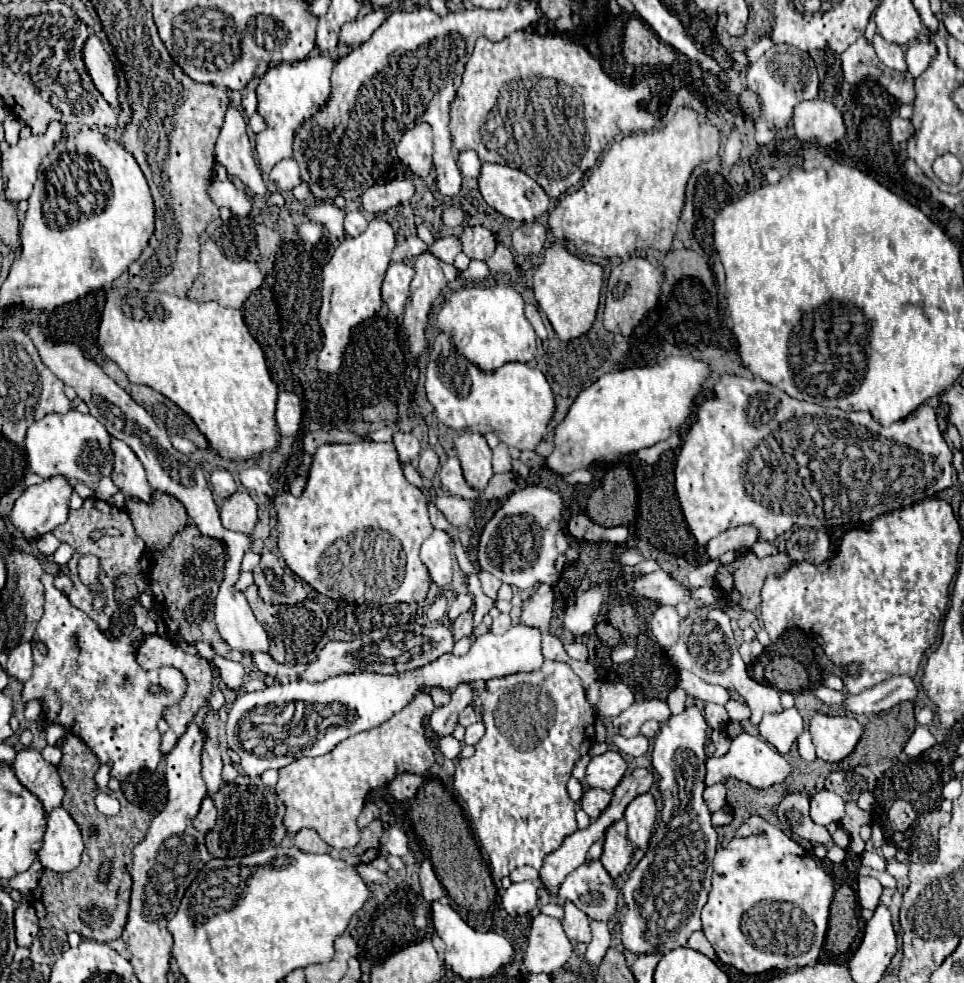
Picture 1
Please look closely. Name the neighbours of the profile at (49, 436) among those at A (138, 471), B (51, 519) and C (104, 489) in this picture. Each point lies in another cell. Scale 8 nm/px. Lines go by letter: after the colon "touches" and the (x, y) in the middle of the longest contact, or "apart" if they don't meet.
A: touches (113, 456)
B: touches (58, 475)
C: touches (101, 479)

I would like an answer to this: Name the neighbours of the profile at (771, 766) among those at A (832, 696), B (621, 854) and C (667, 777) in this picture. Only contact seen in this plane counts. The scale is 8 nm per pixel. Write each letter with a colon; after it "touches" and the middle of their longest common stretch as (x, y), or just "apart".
A: apart
B: apart
C: touches (705, 771)

